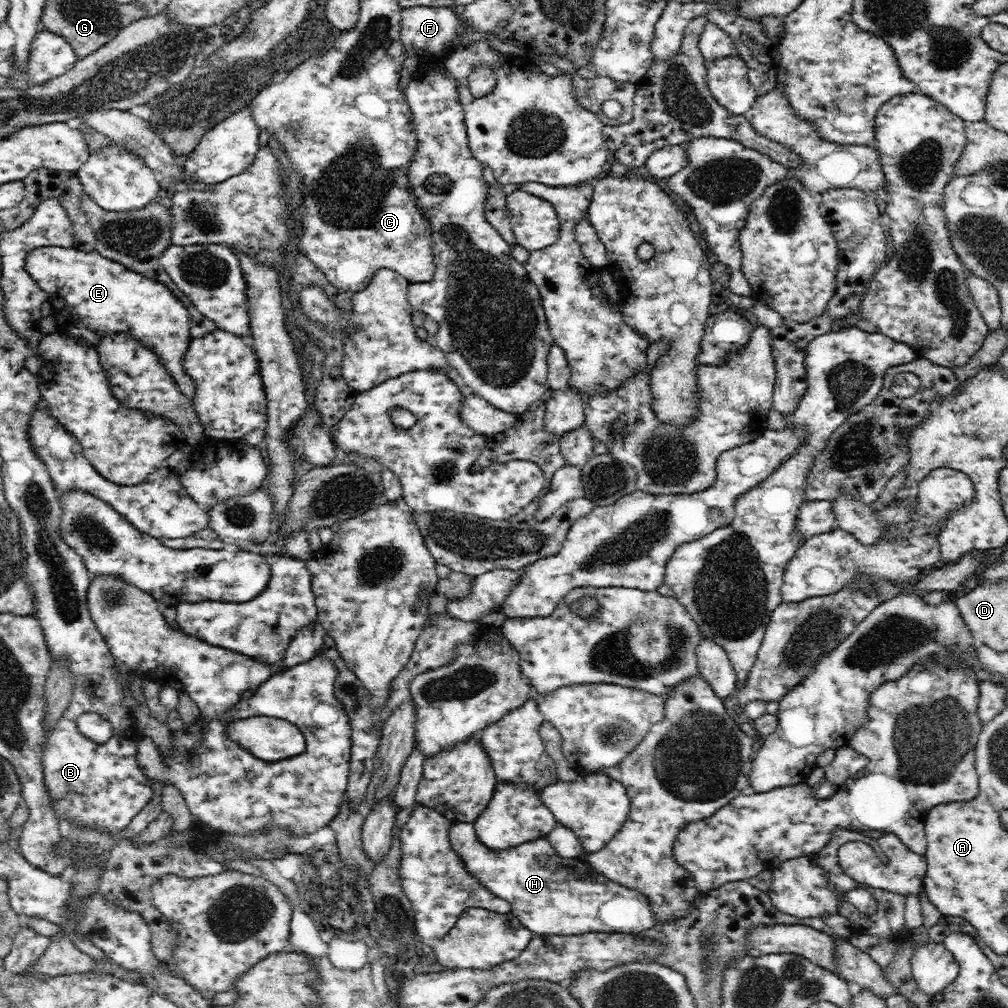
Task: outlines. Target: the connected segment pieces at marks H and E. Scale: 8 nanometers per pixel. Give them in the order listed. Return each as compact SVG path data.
M457 822L450 827L449 839L466 870L494 896L510 902L512 913L533 933L638 935L656 924L647 896L606 878L587 861L558 856L545 837L496 852L478 840L474 823Z
M75 246L34 249L26 256L26 271L52 303L59 333L92 346L108 335L132 335L138 343L158 354L178 389L188 398L194 398L196 383L185 372L182 363L193 339L190 333L191 314L164 283L150 280L122 263L102 256L96 249L82 252Z

